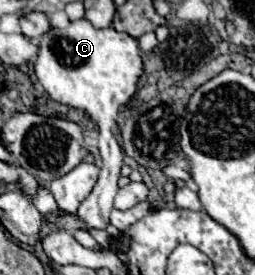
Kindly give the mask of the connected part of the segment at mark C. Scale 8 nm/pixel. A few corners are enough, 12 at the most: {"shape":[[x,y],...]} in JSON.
{"shape":[[87,20],[43,34],[35,74],[99,126],[101,174],[75,216],[105,230],[119,190],[117,112],[139,42]]}

